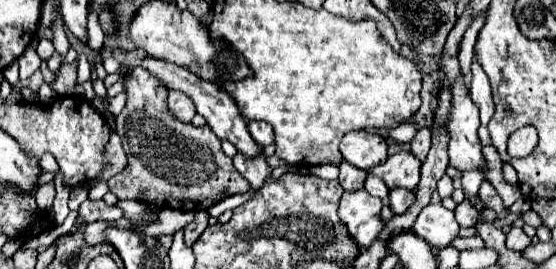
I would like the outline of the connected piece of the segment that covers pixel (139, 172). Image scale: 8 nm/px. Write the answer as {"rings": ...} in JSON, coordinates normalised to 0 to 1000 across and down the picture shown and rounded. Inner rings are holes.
{"rings":[[[239,249],[232,301],[225,301],[225,346],[228,390],[207,450],[228,569],[228,621],[196,665],[196,695],[214,740],[250,740],[279,770],[362,784],[405,732],[448,710],[448,680],[426,643],[415,584],[401,569],[394,509],[376,472],[362,487],[304,420],[300,323],[279,279],[257,249]]]}

